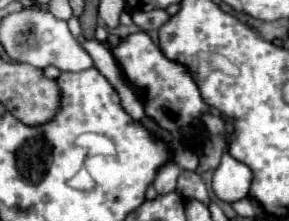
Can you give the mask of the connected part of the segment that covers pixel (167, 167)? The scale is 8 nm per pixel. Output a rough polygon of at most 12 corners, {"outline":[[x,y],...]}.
{"outline":[[176,162],[160,168],[154,188],[158,194],[176,190],[180,168]]}

